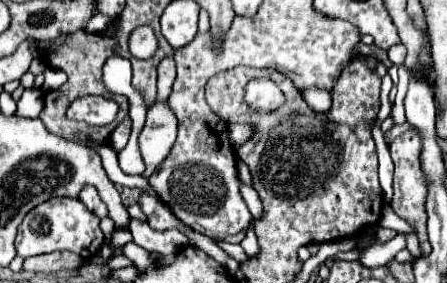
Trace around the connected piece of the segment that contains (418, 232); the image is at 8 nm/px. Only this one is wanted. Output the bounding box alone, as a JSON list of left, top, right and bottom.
[390,131,430,255]

